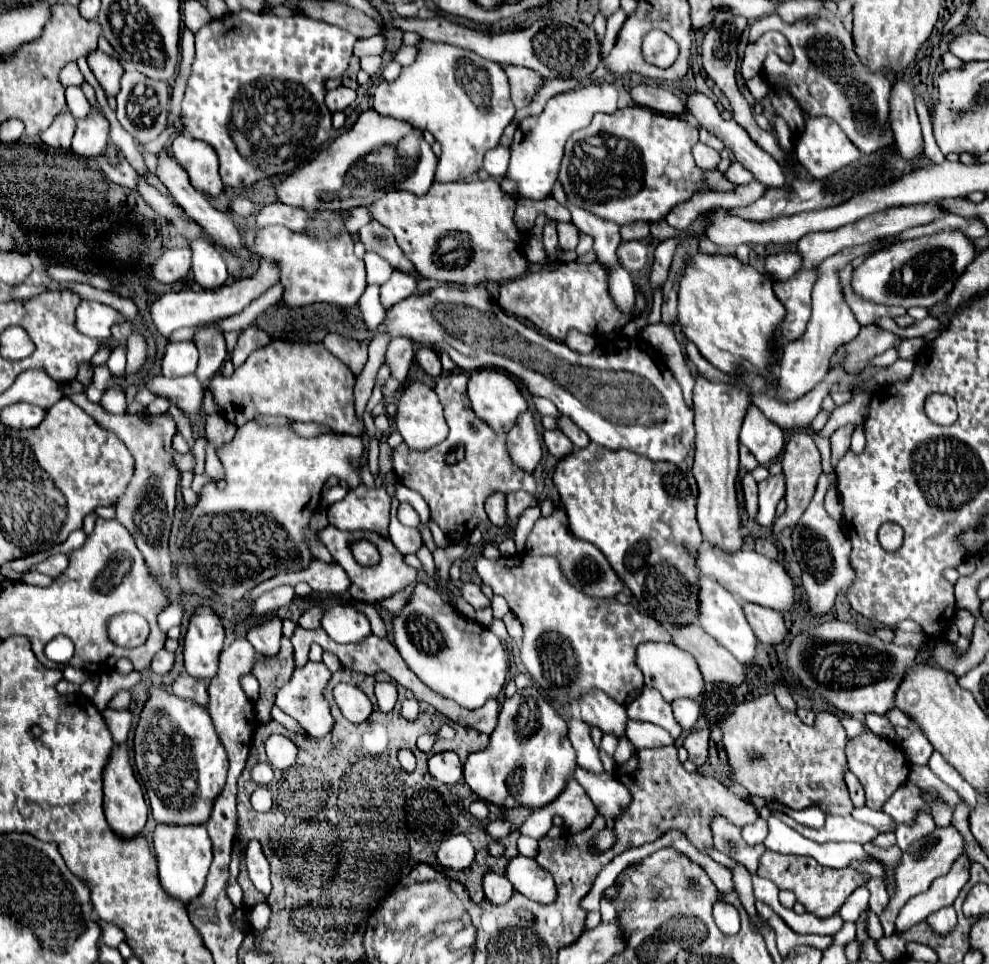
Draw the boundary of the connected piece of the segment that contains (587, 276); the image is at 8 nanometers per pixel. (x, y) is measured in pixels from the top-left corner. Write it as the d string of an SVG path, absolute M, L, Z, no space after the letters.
M563 262L557 270L537 270L519 280L501 284L499 288L499 306L507 314L527 318L541 332L563 342L571 328L583 334L607 334L623 328L633 316L625 314L613 304L607 292L607 270L599 264L581 264L581 262Z

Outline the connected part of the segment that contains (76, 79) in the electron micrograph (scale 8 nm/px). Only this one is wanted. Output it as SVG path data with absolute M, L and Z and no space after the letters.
M67 62L61 72L59 72L59 82L63 88L69 88L69 86L83 86L85 78L83 74L79 72L79 66L75 62Z

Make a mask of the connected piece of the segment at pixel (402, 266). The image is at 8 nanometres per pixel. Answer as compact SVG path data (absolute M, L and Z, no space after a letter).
M371 220L369 224L365 224L361 228L359 236L361 236L361 242L365 244L367 252L375 252L375 254L383 256L387 262L391 262L393 268L413 272L417 276L417 280L421 280L421 276L415 272L413 264L403 256L401 248L397 246L395 238L391 236L391 232L385 226L381 226L377 220Z

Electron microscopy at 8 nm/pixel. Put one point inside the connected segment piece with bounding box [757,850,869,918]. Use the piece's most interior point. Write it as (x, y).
(822, 890)

